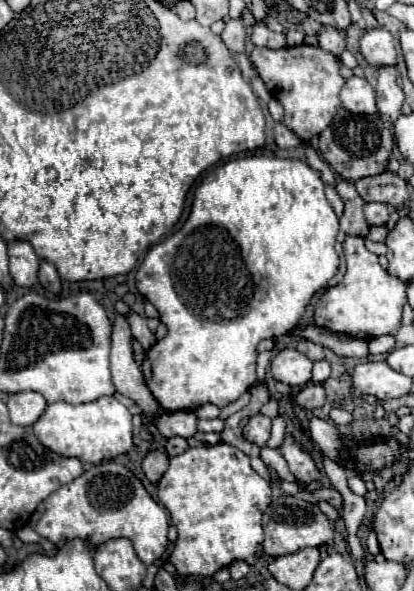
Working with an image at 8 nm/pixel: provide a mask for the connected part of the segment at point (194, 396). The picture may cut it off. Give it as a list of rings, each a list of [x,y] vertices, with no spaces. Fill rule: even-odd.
[[[252,155],[243,157],[243,159],[227,161],[219,167],[215,167],[213,171],[209,171],[205,175],[205,179],[201,181],[201,185],[195,189],[191,213],[189,213],[187,221],[183,223],[183,227],[149,249],[149,253],[141,261],[137,275],[135,275],[137,289],[141,295],[147,297],[149,303],[155,305],[161,323],[167,327],[167,335],[147,351],[141,369],[143,369],[143,377],[145,377],[149,391],[153,393],[153,397],[165,411],[187,411],[187,409],[195,409],[197,405],[203,405],[203,403],[213,403],[217,407],[225,407],[227,403],[237,401],[249,389],[249,385],[255,381],[255,363],[257,363],[259,341],[289,333],[295,327],[295,323],[299,321],[299,317],[303,315],[305,305],[309,303],[313,293],[319,291],[321,287],[325,287],[335,277],[335,273],[339,269],[339,255],[335,251],[339,219],[337,219],[333,207],[327,203],[323,189],[325,189],[325,183],[321,181],[319,173],[313,171],[303,161],[289,161],[289,159],[277,159],[277,157],[265,157],[265,155]]]

